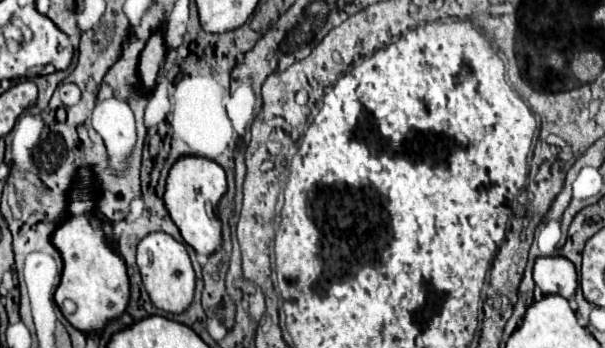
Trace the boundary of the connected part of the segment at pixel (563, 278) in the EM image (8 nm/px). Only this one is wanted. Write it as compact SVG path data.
M562 255L538 257L534 261L534 281L542 293L558 293L568 299L578 287L578 273L574 263Z

